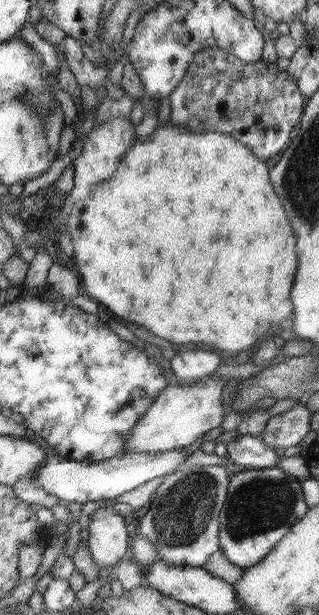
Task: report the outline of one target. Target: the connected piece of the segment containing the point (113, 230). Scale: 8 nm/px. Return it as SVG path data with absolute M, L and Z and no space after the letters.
M170 120L163 125L158 124L146 141L138 140L128 150L128 154L125 154L125 158L121 160L121 166L117 167L116 174L109 181L101 183L85 198L75 202L72 215L63 227L63 230L67 230L71 236L74 246L72 256L76 261L75 271L77 275L81 276L85 292L100 306L109 308L109 312L113 312L115 316L119 316L127 322L147 326L147 330L163 340L161 342L163 345L165 345L165 340L183 345L185 342L205 342L205 344L219 348L216 350L217 352L227 350L233 356L241 350L251 348L269 328L273 328L273 326L279 328L281 326L279 322L283 318L293 316L289 292L291 292L295 270L297 270L295 236L293 236L293 230L285 216L283 204L279 202L279 196L275 194L275 190L269 182L269 174L271 174L269 166L259 160L252 148L247 147L229 133L189 132L187 127L171 123Z

